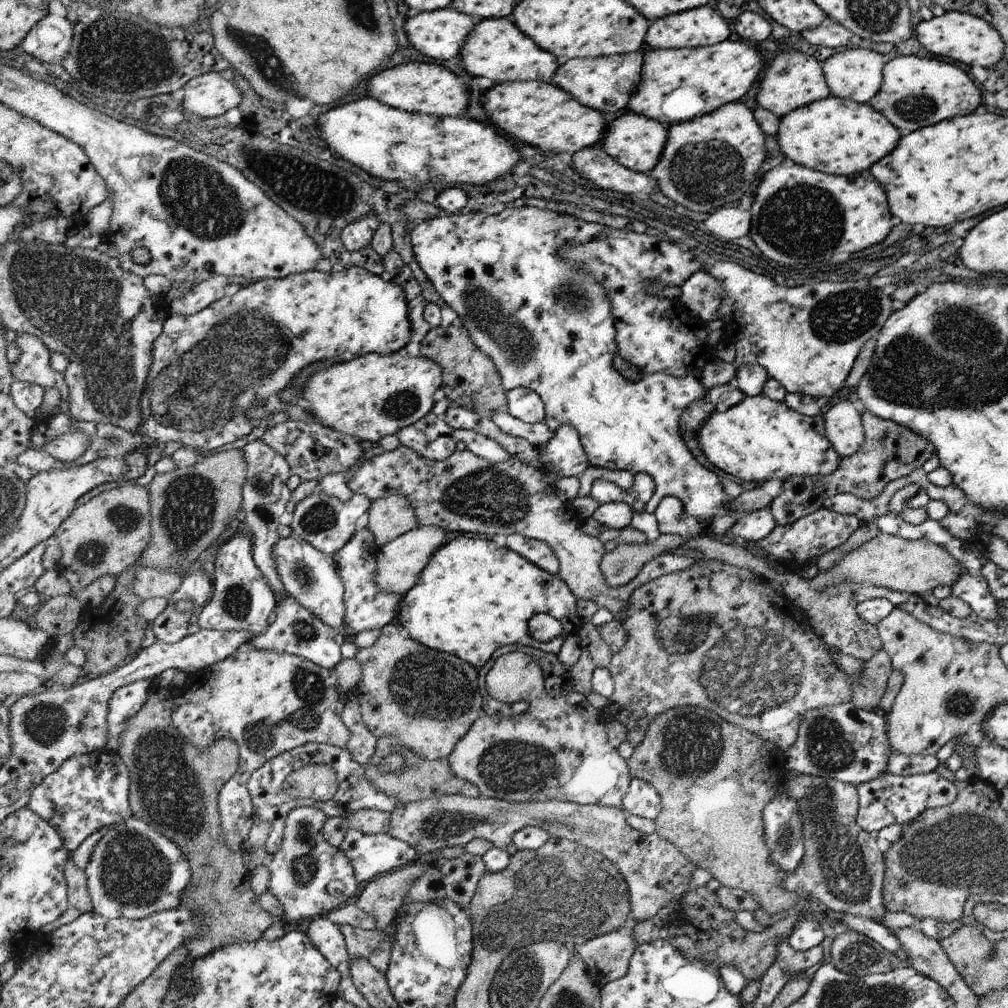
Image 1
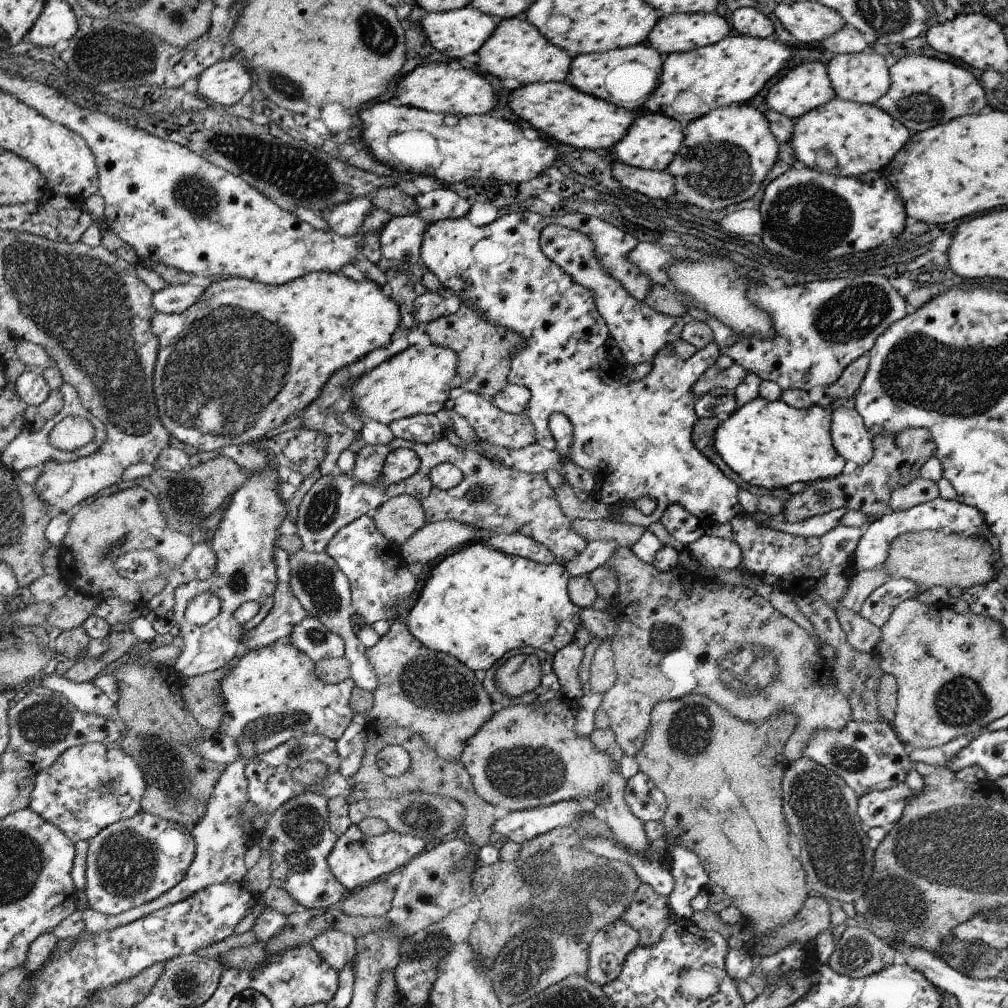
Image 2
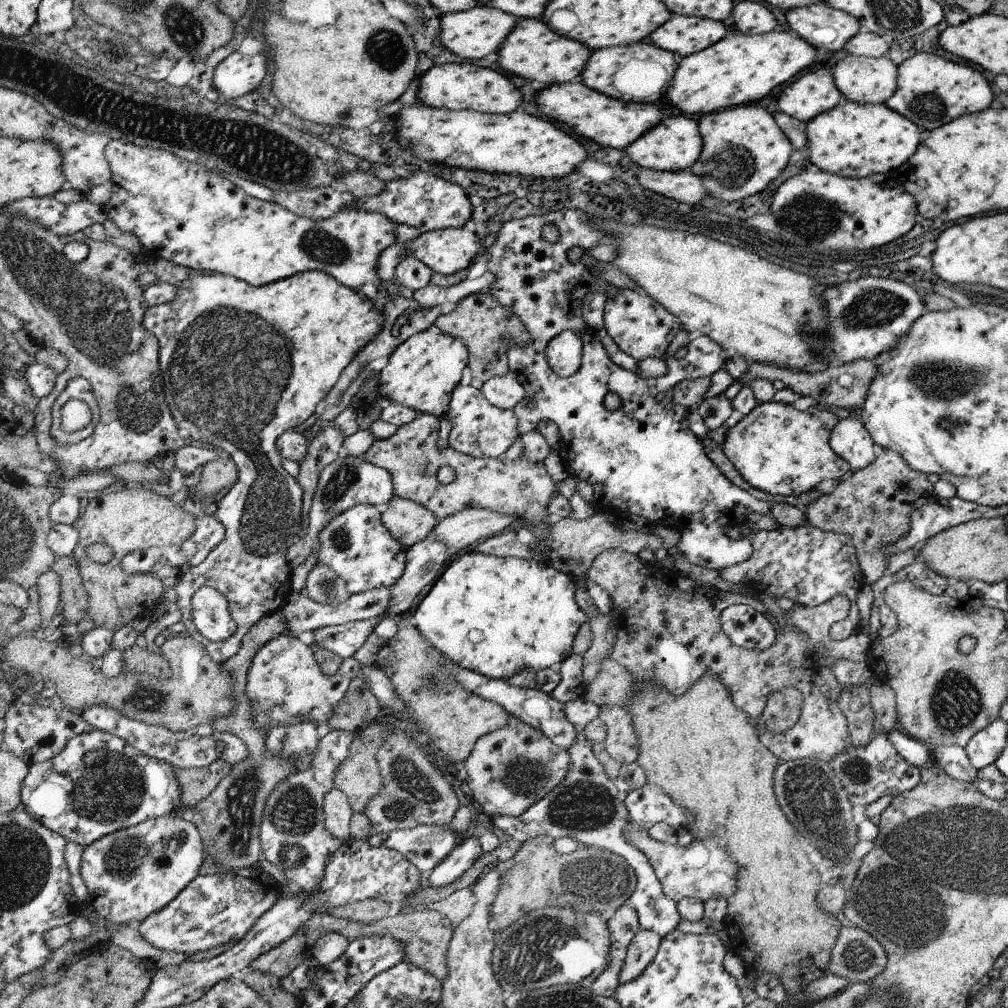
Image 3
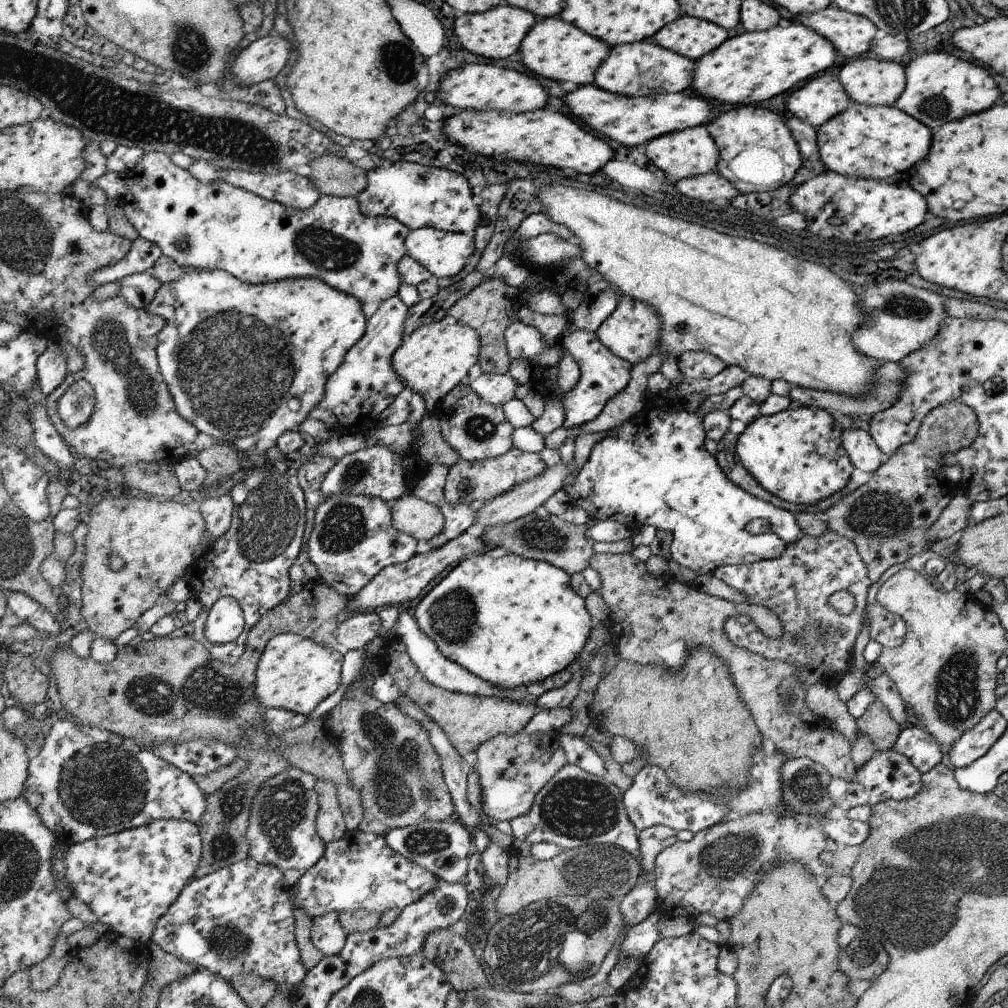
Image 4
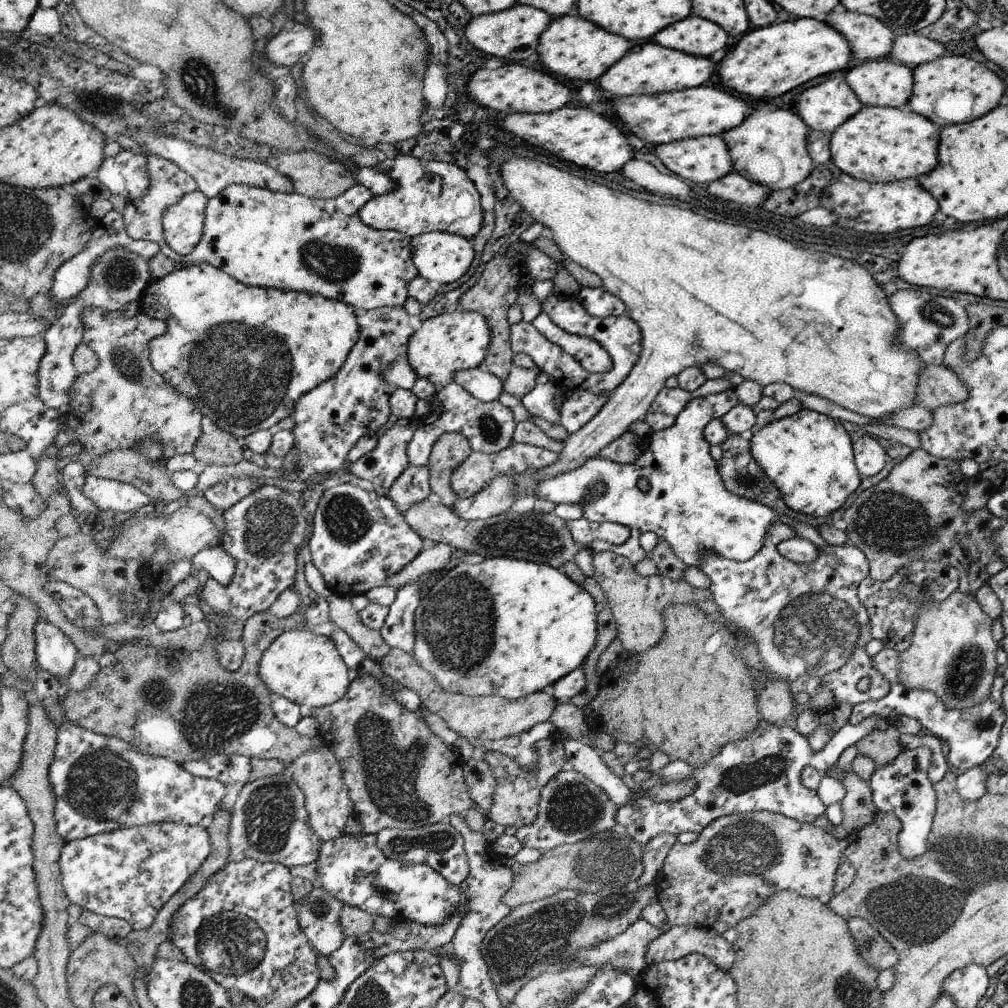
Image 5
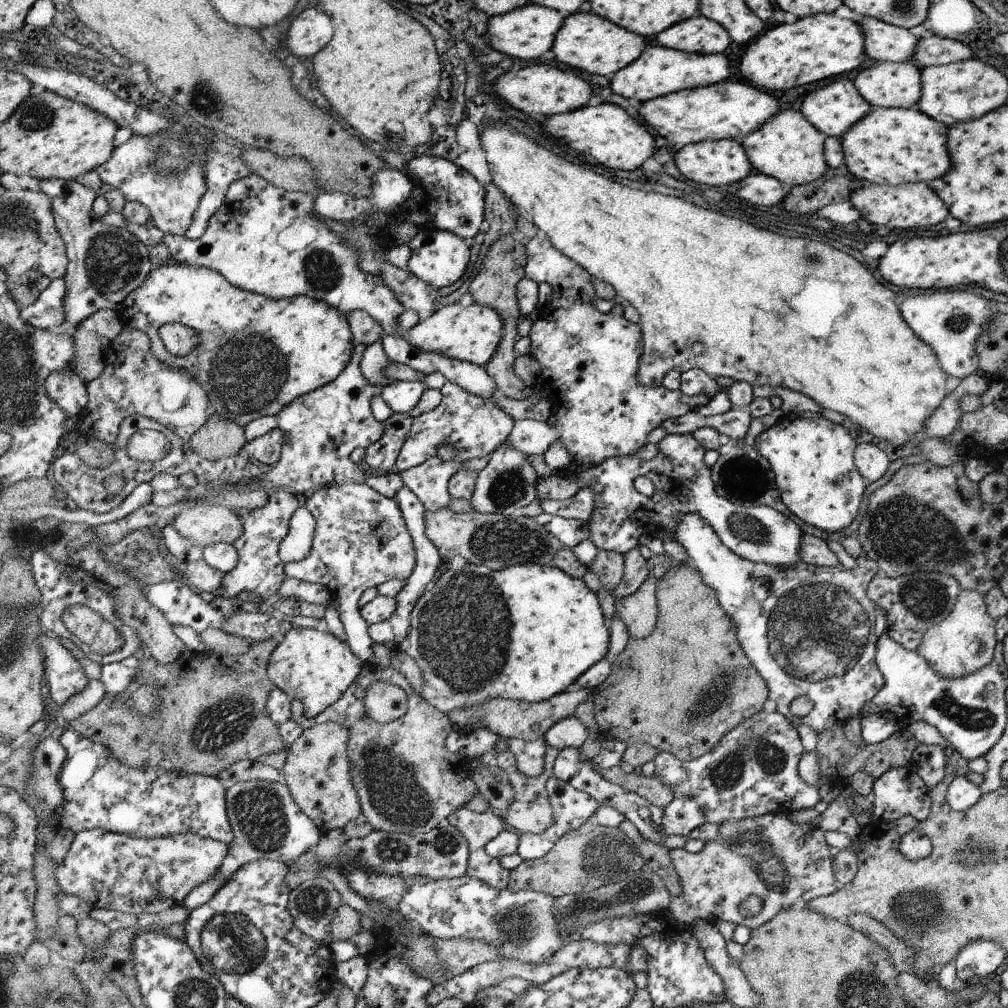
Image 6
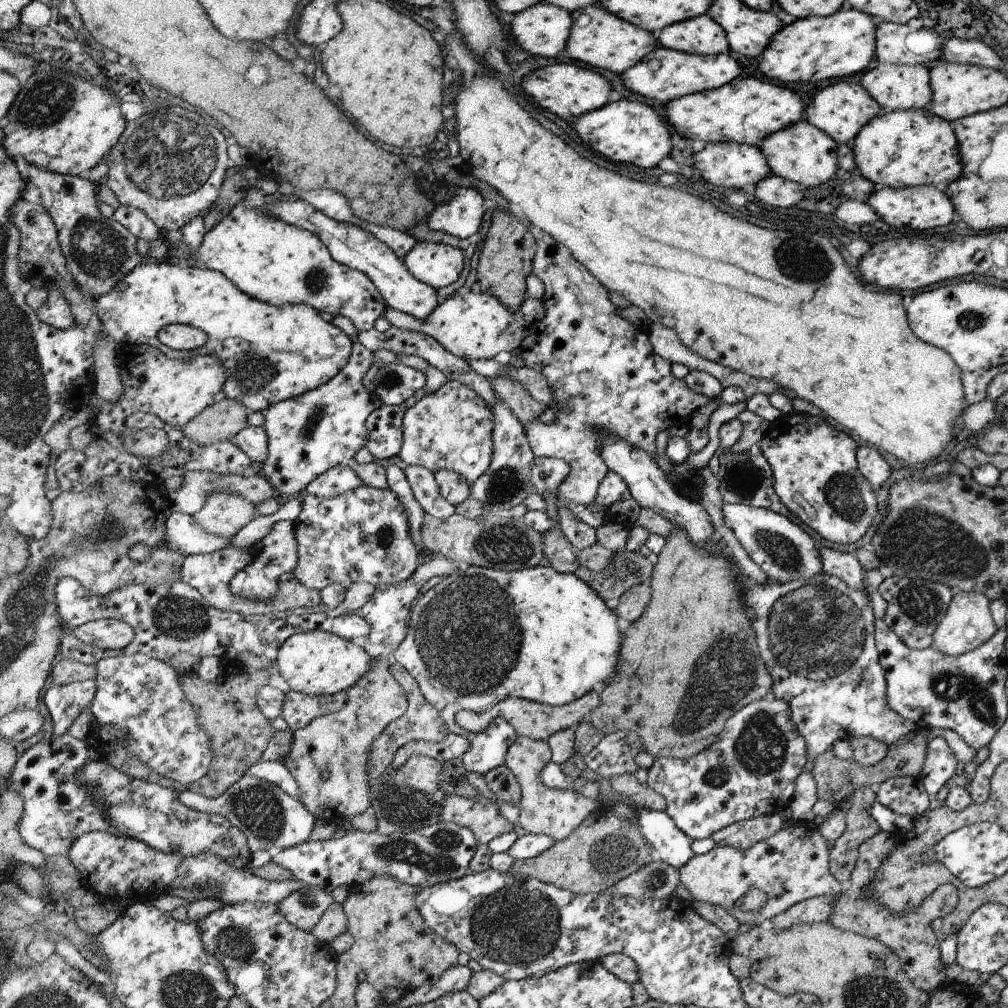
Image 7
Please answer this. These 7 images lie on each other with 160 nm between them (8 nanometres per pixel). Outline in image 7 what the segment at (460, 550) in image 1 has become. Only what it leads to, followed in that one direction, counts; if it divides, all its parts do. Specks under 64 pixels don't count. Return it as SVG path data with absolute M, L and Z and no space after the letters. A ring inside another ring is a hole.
M472 565L461 567L438 585L423 591L416 604L412 605L410 615L407 637L393 652L397 667L406 668L416 679L422 696L438 709L450 732L465 736L471 742L461 756L466 772L485 775L497 766L504 765L505 754L518 736L504 717L492 719L483 731L467 732L455 721L461 711L481 713L507 698L518 696L529 701L562 706L601 688L601 684L608 684L617 676L623 641L618 628L618 615L613 606L605 603L589 584L574 573L559 573L551 566L536 565L517 571L499 571Z

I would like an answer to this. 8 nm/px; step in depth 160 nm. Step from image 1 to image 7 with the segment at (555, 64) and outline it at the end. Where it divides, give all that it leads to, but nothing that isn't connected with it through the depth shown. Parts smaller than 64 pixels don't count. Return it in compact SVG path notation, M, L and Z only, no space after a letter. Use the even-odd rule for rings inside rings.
M598 3L578 12L574 11L571 15L574 24L571 26L571 34L563 54L572 60L587 62L594 68L610 70L614 74L621 75L632 66L638 65L648 53L658 46L658 40L652 36L651 32L626 22L619 15L604 10L604 7Z

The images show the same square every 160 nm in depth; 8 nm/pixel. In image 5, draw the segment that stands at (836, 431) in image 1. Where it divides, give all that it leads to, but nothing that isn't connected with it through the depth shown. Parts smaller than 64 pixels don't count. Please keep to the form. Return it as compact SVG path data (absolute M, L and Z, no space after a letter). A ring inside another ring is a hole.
M862 436L855 444L856 467L860 476L870 478L882 471L886 464L886 452L873 436Z

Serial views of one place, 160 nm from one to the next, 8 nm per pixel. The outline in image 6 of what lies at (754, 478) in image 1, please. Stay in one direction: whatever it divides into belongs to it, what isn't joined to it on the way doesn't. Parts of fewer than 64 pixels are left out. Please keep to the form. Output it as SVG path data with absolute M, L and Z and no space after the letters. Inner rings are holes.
M784 414L774 426L759 434L755 447L772 467L782 502L812 526L836 532L848 526L862 502L866 484L854 466L856 442L844 425L832 424L822 414Z

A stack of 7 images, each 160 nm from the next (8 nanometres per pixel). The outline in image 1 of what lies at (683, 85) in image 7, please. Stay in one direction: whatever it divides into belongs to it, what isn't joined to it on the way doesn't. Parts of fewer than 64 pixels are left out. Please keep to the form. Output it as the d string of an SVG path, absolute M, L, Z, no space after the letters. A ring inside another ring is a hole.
M643 50L621 55L585 59L570 59L555 70L551 83L571 94L588 108L605 114L618 114L627 108L630 96L635 93L642 74Z

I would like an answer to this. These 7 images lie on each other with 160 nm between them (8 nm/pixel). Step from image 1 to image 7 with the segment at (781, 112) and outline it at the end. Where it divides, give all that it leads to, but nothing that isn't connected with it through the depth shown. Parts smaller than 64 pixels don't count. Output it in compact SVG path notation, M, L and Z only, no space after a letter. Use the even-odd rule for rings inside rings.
M839 80L817 92L812 102L805 108L807 121L831 135L837 143L850 145L858 136L860 129L872 119L882 114L881 106L868 94L861 84Z

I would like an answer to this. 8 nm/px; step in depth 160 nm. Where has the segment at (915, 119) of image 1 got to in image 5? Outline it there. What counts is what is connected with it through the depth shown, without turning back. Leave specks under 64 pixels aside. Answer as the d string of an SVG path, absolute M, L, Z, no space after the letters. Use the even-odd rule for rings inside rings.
M942 56L919 65L914 71L915 88L906 108L931 120L936 128L967 123L995 109L1004 94L1002 80L984 64L964 56Z

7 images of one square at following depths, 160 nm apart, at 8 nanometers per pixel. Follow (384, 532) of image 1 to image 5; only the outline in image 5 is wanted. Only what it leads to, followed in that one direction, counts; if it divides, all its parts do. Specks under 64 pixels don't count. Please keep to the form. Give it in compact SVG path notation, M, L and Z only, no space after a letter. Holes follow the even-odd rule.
M431 497L412 504L408 511L403 512L403 516L420 539L429 538L434 543L448 544L456 550L457 555L474 553L484 559L510 557L561 569L566 562L573 562L581 549L587 548L576 542L566 530L566 522L553 513L538 514L533 511L519 514L510 511L488 519L464 520L456 516L452 508Z

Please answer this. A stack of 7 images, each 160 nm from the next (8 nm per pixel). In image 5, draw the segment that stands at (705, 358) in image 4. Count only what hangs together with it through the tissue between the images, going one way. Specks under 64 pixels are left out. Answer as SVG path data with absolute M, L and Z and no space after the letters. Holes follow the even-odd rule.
M704 364L701 368L706 379L718 380L718 378L728 378L730 389L725 393L712 394L709 397L700 397L692 401L683 413L677 416L676 422L670 428L654 432L648 448L644 448L640 458L635 464L620 464L612 460L602 460L602 458L589 459L581 468L571 472L556 476L556 478L546 478L538 482L536 486L536 499L554 502L554 504L578 504L580 500L584 502L584 496L590 494L590 488L596 484L604 484L604 494L598 500L584 502L584 516L588 521L596 523L617 523L629 529L629 538L622 545L612 545L608 542L596 540L590 545L593 553L609 551L618 556L628 558L630 562L640 563L646 556L645 551L638 544L638 538L646 530L654 532L660 540L668 542L670 548L679 560L682 560L688 567L700 567L702 564L702 550L712 550L714 554L728 558L728 560L751 561L756 553L764 546L768 540L768 529L774 524L780 524L778 514L774 514L771 507L758 503L757 501L742 496L736 496L726 490L720 474L718 474L718 463L712 459L709 449L710 444L706 442L703 431L714 419L721 419L734 406L740 406L739 395L735 388L741 379L738 374L728 372L726 368L716 366L716 364ZM640 478L646 478L650 482L650 488L644 492L639 489Z

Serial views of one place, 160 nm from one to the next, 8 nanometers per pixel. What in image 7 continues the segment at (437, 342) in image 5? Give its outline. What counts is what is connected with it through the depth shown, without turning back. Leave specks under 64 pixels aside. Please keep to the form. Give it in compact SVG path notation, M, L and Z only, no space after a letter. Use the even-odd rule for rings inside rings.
M470 290L460 291L439 304L427 316L427 321L421 321L412 315L390 308L384 312L384 316L394 327L431 336L457 357L469 360L494 359L500 352L514 353L523 344L524 338L530 331L530 324L520 311L513 313L495 295L482 292L474 294Z

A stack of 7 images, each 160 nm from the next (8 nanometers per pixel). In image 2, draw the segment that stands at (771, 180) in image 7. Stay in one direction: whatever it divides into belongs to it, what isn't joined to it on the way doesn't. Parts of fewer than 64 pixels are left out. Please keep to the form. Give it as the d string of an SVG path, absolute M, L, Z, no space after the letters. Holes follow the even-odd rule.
M616 159L611 164L612 176L620 180L622 186L640 192L648 198L658 198L664 200L674 195L674 177L667 171L655 171L650 169L639 169L629 164L624 164Z

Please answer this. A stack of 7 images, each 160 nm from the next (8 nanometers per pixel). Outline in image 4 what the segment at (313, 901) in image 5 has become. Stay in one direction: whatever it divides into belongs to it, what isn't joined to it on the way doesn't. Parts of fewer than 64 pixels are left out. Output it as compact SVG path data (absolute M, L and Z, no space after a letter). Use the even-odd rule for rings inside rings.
M332 911L312 921L311 941L314 946L326 956L340 953L347 944L347 934L339 921L339 912Z

